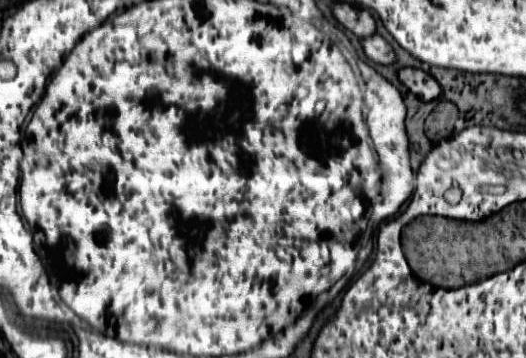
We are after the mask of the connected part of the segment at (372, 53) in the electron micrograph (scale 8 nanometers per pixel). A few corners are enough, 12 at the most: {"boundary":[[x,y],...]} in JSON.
{"boundary":[[380,37],[362,39],[362,49],[374,63],[394,63],[392,47]]}

